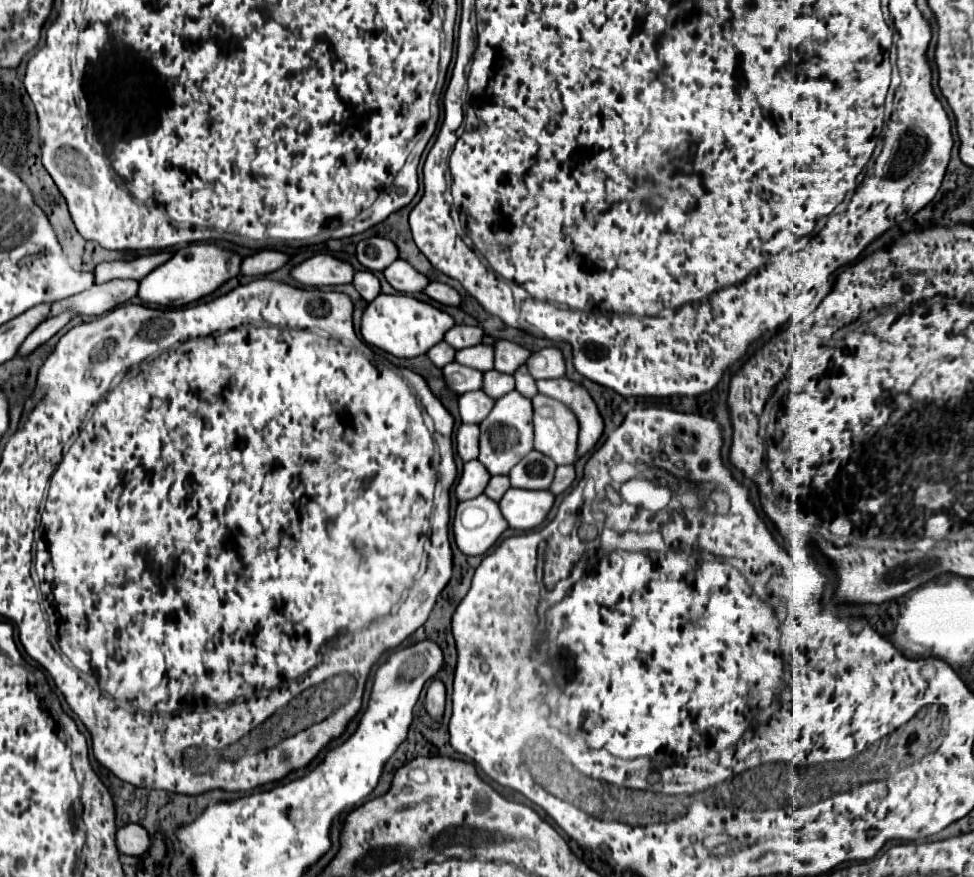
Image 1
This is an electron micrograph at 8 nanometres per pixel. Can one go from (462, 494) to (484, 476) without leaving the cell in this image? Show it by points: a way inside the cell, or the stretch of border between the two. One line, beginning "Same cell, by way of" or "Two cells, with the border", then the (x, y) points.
Same cell, by way of (468, 482)

